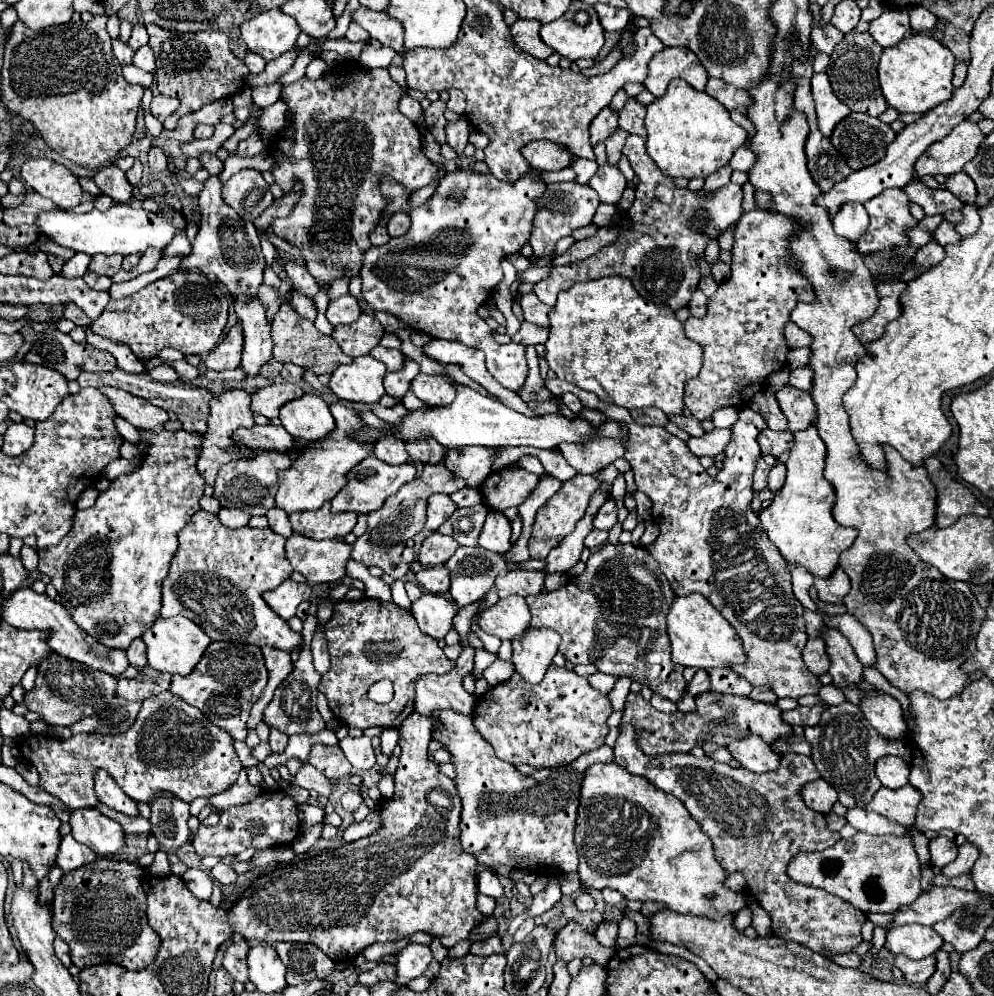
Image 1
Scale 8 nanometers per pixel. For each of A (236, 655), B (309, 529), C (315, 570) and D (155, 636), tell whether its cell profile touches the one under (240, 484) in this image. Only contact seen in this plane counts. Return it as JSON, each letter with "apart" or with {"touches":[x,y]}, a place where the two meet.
{"A":"apart","B":"apart","C":"apart","D":"apart"}

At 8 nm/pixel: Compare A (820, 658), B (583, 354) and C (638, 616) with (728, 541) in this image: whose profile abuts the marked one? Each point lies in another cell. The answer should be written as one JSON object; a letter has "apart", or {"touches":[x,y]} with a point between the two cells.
{"A":{"touches":[804,662]},"B":{"touches":[593,392]},"C":{"touches":[661,570]}}

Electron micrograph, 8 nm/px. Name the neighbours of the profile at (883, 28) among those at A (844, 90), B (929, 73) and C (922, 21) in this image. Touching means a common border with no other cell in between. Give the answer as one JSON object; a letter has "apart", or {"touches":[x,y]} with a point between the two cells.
{"A":{"touches":[874,40]},"B":{"touches":[898,42]},"C":{"touches":[909,20]}}

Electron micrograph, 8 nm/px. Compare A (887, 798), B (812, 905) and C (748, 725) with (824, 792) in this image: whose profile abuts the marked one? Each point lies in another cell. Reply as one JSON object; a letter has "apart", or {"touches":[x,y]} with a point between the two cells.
{"A":"apart","B":{"touches":[803,799]},"C":"apart"}

